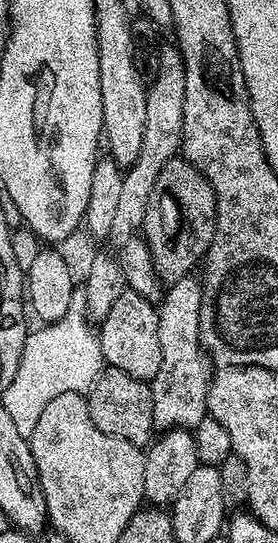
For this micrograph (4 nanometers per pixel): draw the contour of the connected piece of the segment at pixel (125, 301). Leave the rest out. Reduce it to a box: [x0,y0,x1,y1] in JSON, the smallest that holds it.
[97,288,160,382]

